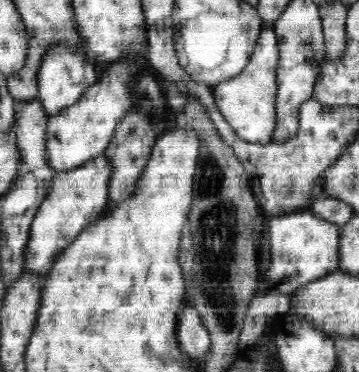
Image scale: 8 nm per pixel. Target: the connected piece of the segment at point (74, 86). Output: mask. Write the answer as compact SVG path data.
M52 44L48 52L42 56L38 71L38 90L36 98L50 115L56 115L64 108L73 106L88 91L92 84L96 84L100 74L99 67L87 60L86 56L74 52L63 44Z

